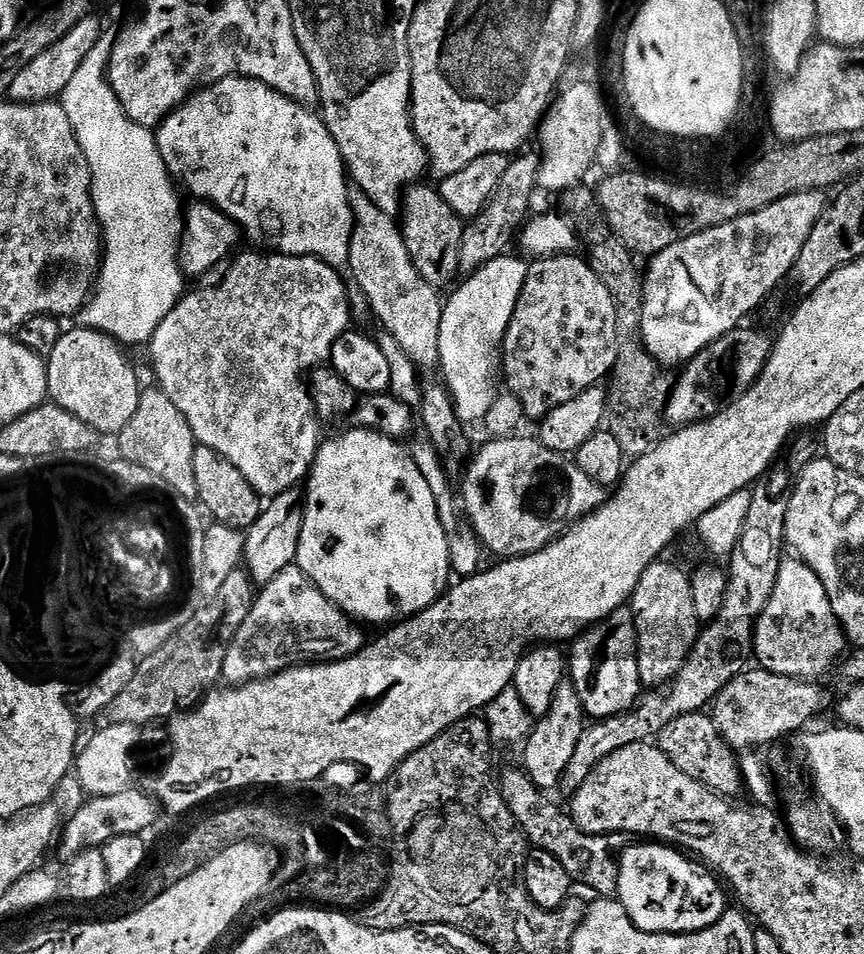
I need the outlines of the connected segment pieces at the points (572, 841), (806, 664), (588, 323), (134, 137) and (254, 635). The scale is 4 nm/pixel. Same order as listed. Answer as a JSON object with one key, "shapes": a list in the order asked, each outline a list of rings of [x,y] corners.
{"shapes":[[[[510,768],[501,773],[500,783],[503,798],[511,810],[517,827],[528,838],[527,843],[537,851],[554,855],[570,874],[573,883],[584,884],[599,897],[613,899],[619,890],[619,856],[629,845],[630,838],[622,832],[611,835],[594,836],[584,832],[571,818],[571,815],[554,804],[543,789],[534,786],[528,773],[523,769]]],[[[781,559],[774,594],[770,594],[770,602],[766,602],[766,610],[762,610],[756,623],[754,656],[759,667],[767,672],[816,682],[835,664],[837,667],[846,652],[846,637],[840,619],[834,614],[834,606],[830,606],[830,594],[826,594],[822,578],[818,578],[803,560],[788,559]]],[[[561,254],[559,256],[542,256],[528,264],[526,282],[510,326],[504,335],[502,349],[502,380],[507,391],[517,396],[524,407],[524,415],[529,421],[543,420],[550,410],[578,398],[588,388],[595,388],[600,379],[611,373],[616,365],[616,343],[618,342],[618,325],[615,321],[615,302],[606,283],[592,269],[589,261],[580,254]]],[[[101,42],[94,46],[94,50],[90,50],[90,54],[86,54],[86,62],[82,62],[82,66],[78,66],[74,78],[70,78],[70,86],[66,86],[62,103],[66,110],[66,118],[70,118],[70,126],[74,126],[76,137],[82,146],[82,154],[86,154],[86,162],[90,166],[90,174],[92,175],[92,201],[96,207],[96,216],[100,220],[100,227],[102,229],[100,278],[96,281],[95,289],[88,303],[78,313],[78,324],[81,328],[90,328],[96,332],[104,332],[114,340],[127,346],[127,344],[140,344],[142,342],[146,344],[151,341],[153,334],[157,332],[158,326],[162,326],[166,314],[170,314],[170,310],[174,310],[176,303],[185,295],[186,287],[184,288],[184,283],[186,283],[186,277],[183,268],[180,267],[182,208],[180,212],[180,200],[176,197],[177,185],[174,183],[172,175],[168,172],[166,162],[162,162],[162,154],[156,145],[155,131],[150,128],[138,126],[138,122],[134,122],[126,114],[126,110],[122,110],[122,106],[118,102],[118,98],[108,81],[108,63],[110,62],[111,53],[112,44]]],[[[295,566],[287,568],[259,589],[246,618],[238,625],[236,637],[228,647],[228,653],[224,659],[223,679],[229,685],[239,686],[248,684],[252,680],[265,680],[268,676],[277,676],[279,672],[284,672],[287,668],[295,668],[302,664],[345,660],[347,656],[355,656],[364,647],[366,637],[363,630],[365,631],[363,627],[354,623],[352,617],[334,602],[330,602],[326,594],[322,594],[322,590],[318,590],[318,586],[310,582],[310,578],[301,568]]]]}

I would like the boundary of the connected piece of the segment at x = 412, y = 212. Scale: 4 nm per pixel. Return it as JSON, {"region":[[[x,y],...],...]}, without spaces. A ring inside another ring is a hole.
{"region":[[[411,185],[405,191],[401,201],[401,232],[414,266],[422,274],[423,280],[432,287],[443,288],[461,273],[460,252],[465,223],[446,205],[435,187],[422,185]]]}

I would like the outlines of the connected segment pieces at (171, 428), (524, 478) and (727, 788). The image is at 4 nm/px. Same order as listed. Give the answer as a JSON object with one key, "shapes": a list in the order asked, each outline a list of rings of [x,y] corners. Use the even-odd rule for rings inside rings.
{"shapes":[[[[159,387],[141,391],[138,410],[134,410],[134,418],[126,422],[126,426],[118,434],[120,440],[119,455],[123,459],[137,464],[139,468],[150,470],[152,476],[162,478],[166,486],[178,490],[189,500],[195,501],[199,494],[198,486],[195,485],[194,454],[197,443],[194,434],[190,430],[190,422],[182,418],[182,410],[166,398],[166,394]]],[[[520,435],[489,439],[489,444],[467,461],[462,472],[464,481],[460,486],[458,484],[462,512],[467,523],[471,524],[481,545],[489,553],[492,551],[496,558],[529,556],[542,550],[547,544],[563,536],[583,516],[595,512],[606,499],[605,489],[586,478],[575,459],[569,458],[565,453],[550,450],[539,439],[527,440]]],[[[691,712],[682,718],[674,718],[670,726],[666,726],[658,737],[658,747],[682,770],[682,774],[690,774],[698,783],[705,784],[714,792],[725,798],[736,798],[742,792],[742,764],[736,756],[737,749],[730,747],[726,738],[714,726],[711,715],[704,712]]]]}

